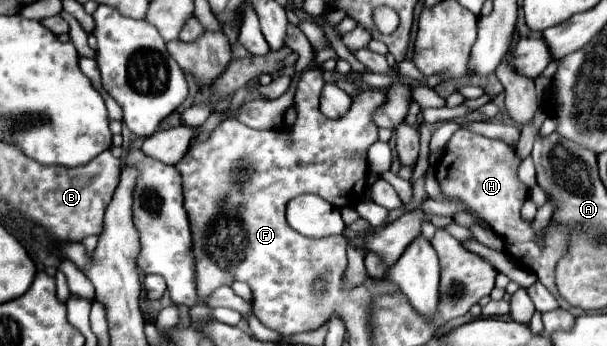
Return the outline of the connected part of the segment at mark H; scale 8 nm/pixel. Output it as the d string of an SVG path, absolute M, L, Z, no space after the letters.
M459 129L449 139L445 155L441 157L441 161L437 165L435 177L437 177L441 191L447 197L463 199L463 203L469 209L479 213L479 217L483 217L491 225L491 229L505 239L505 245L507 245L505 249L515 261L519 261L525 267L535 265L535 267L527 267L527 269L531 269L539 277L539 281L553 293L553 297L557 299L561 309L577 313L565 299L561 299L561 295L557 293L557 287L555 287L555 263L561 259L561 255L567 249L567 231L563 227L557 227L551 223L545 233L547 245L543 249L537 247L531 223L525 223L519 215L519 211L525 203L525 195L527 195L525 185L517 179L519 163L521 161L517 159L515 151L501 139L489 139L483 135L475 135L467 129Z

